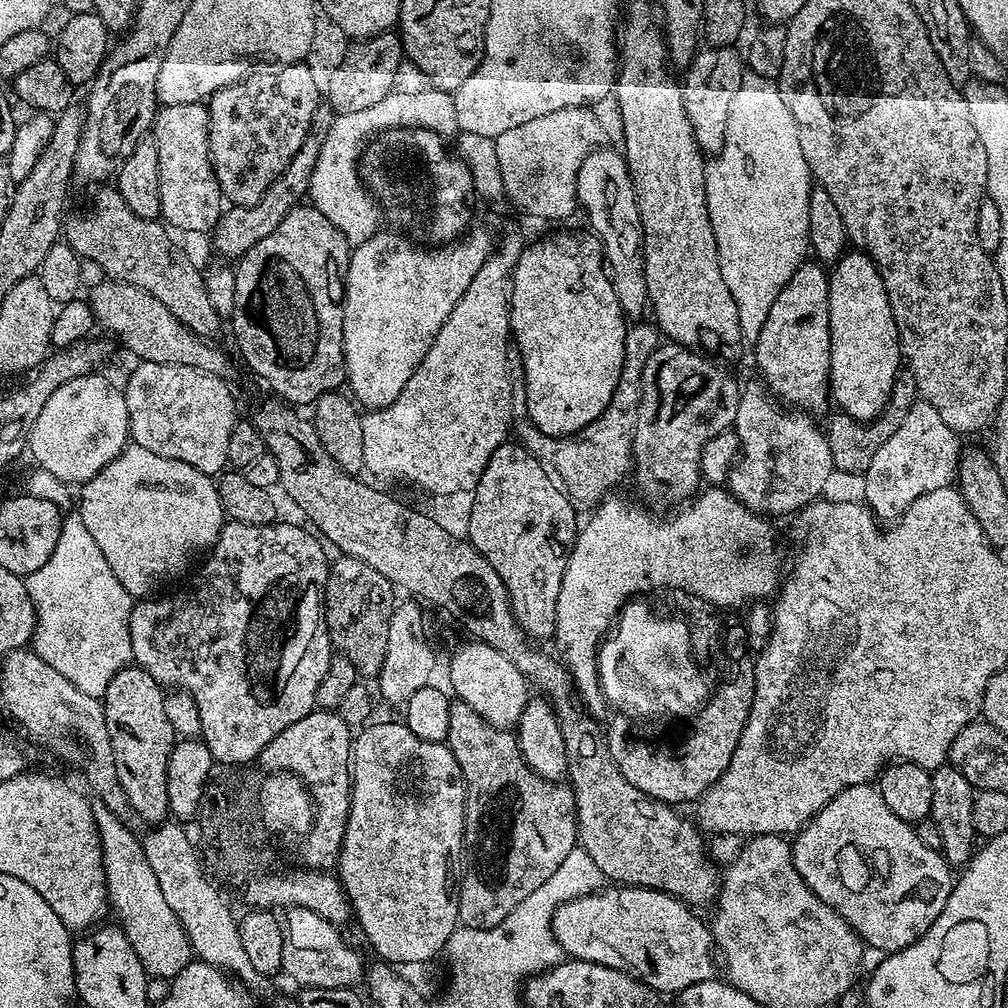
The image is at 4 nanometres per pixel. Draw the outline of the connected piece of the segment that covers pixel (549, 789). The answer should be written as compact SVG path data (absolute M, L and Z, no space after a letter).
M453 699L450 706L450 730L446 743L454 754L464 779L464 854L462 875L458 885L460 889L460 924L465 928L493 928L506 918L506 914L510 914L510 910L514 910L514 906L518 906L518 902L522 902L522 898L530 898L530 894L534 894L534 890L538 890L538 886L542 886L542 882L546 882L546 878L550 878L550 874L554 874L554 870L558 870L558 865L566 859L566 854L570 854L570 850L577 847L576 799L567 783L543 780L537 772L528 769L528 763L524 761L520 753L515 731L495 728L493 724L485 722L477 712L470 710L470 706L466 706L466 702L458 699Z

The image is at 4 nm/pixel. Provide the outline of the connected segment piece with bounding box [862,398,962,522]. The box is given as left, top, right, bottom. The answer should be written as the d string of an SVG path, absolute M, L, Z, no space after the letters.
M923 398L917 399L902 426L894 430L889 440L882 442L878 454L874 454L874 462L870 462L862 474L862 500L871 508L877 521L899 521L919 496L930 494L930 490L949 487L958 476L962 455L960 440L958 433L942 422L934 406Z

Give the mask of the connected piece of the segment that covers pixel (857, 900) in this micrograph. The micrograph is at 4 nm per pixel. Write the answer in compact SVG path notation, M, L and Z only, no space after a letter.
M871 783L842 790L842 794L818 810L816 817L795 833L791 845L792 861L802 882L806 882L806 886L826 902L826 906L846 918L865 945L886 953L902 950L926 934L934 918L942 914L946 898L952 893L954 872L948 861L937 849L922 843L915 827L898 818L898 814L886 806L879 787Z

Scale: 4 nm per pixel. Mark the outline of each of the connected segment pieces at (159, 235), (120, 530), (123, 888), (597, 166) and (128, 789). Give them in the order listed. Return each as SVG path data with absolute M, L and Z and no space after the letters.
M100 186L95 189L95 192L96 201L93 202L89 212L84 212L81 216L70 217L69 215L63 221L62 236L69 247L85 261L93 260L104 271L103 275L107 279L138 286L154 294L154 298L158 298L158 302L162 302L162 306L166 306L166 310L170 310L170 314L174 314L174 318L178 318L178 322L182 322L196 336L216 338L212 336L219 334L222 317L210 303L210 294L206 294L204 272L196 269L192 265L191 258L168 237L169 229L160 220L138 218L138 214L134 214L134 210L130 210L130 206L124 204L122 194L115 186Z
M129 443L127 447L110 461L104 469L99 470L92 478L82 484L80 508L78 515L86 522L98 550L102 550L114 578L133 598L148 598L155 588L160 588L171 576L176 576L188 564L188 559L195 552L211 549L224 529L226 515L219 500L217 481L211 476L194 470L186 462L174 458L162 458L142 446Z
M98 798L93 799L90 806L99 830L109 903L113 913L118 913L119 927L130 946L134 946L134 954L138 954L138 962L142 962L149 977L171 981L187 964L192 963L192 943L182 930L180 919L174 910L170 910L162 894L162 886L158 886L158 878L154 876L154 870L150 870L150 862L146 862L141 837L135 836L125 826L126 822L114 815Z
M596 147L582 162L577 174L577 198L582 212L584 208L588 215L587 227L604 248L604 262L620 311L629 321L636 322L649 307L642 218L638 214L638 202L624 153L608 147Z
M129 666L118 670L102 697L110 750L114 754L116 777L128 799L128 807L148 826L159 826L169 819L166 798L166 766L172 753L174 733L166 719L166 692L146 670Z

